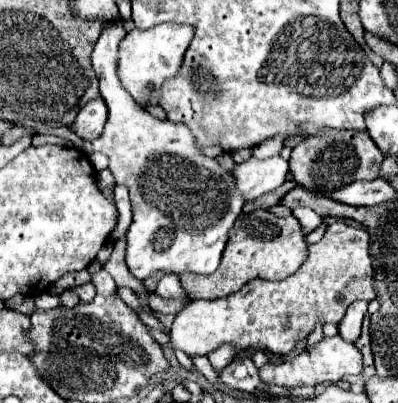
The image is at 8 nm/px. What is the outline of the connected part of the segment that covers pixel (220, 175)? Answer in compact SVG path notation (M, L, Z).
M120 23L108 25L102 29L102 35L94 47L92 53L92 67L100 79L100 95L108 105L108 123L104 127L104 135L96 141L84 141L80 147L87 155L96 151L110 157L110 171L116 177L116 183L122 183L130 189L130 203L132 203L132 225L126 235L126 265L130 273L138 279L148 279L156 271L164 273L214 273L218 269L222 251L228 243L228 231L232 229L234 221L242 213L242 207L246 203L244 195L240 195L236 187L236 179L232 179L232 173L226 171L216 159L204 157L196 159L196 137L188 127L182 123L172 123L168 119L156 119L146 109L138 107L138 103L124 91L118 73L118 45L124 39L126 31Z

